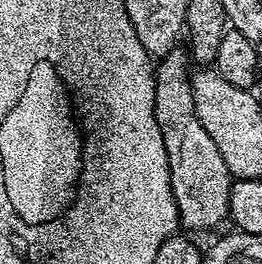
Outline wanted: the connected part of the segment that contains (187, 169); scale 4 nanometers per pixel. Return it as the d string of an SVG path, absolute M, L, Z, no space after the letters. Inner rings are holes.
M176 46L164 56L158 57L155 69L155 117L157 130L161 130L161 142L165 142L165 154L169 158L169 182L173 186L173 198L177 202L179 222L186 228L215 228L229 216L229 194L233 177L221 150L209 138L205 126L197 119L197 110L193 106L193 86L191 85L192 65L186 47Z

